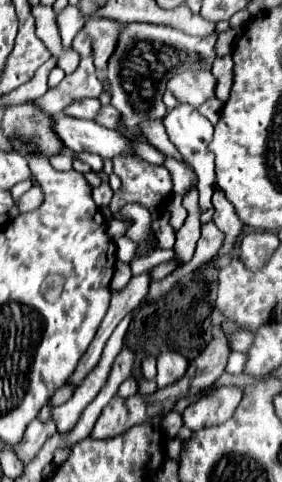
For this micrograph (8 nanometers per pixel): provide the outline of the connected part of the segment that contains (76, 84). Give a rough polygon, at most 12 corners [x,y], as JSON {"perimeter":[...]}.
{"perimeter":[[83,30],[73,48],[79,68],[57,88],[37,98],[51,114],[77,100],[99,98],[103,84],[91,62],[91,40]]}

